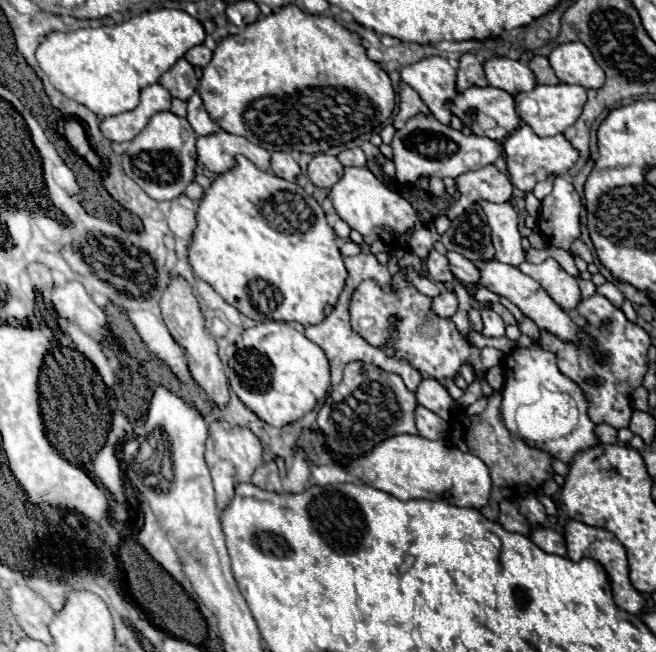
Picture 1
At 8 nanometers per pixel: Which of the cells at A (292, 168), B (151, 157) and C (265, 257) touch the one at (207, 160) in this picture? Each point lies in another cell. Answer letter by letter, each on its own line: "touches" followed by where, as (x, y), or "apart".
A: touches (270, 163)
B: touches (196, 153)
C: touches (236, 164)

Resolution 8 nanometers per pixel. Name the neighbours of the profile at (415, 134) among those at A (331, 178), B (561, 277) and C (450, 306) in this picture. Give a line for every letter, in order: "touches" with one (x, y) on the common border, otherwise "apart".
A: apart
B: apart
C: apart

